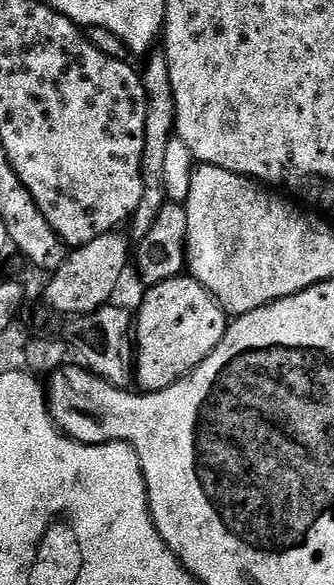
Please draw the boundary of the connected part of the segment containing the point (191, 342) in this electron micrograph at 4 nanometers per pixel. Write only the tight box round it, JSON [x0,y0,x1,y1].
[134,277,230,393]

